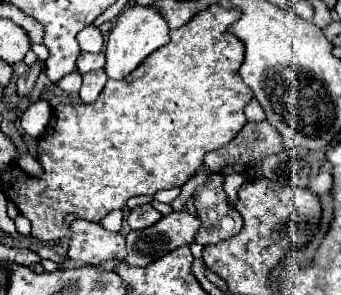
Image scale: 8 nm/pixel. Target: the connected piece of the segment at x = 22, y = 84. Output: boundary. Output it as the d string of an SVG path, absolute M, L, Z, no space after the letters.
M37 60L37 62L35 62L35 64L33 64L29 70L27 70L27 74L25 74L25 76L19 76L19 78L17 78L19 96L27 96L27 94L33 90L35 80L37 80L37 76L41 74L43 66L45 66L45 62L43 62L43 60Z

